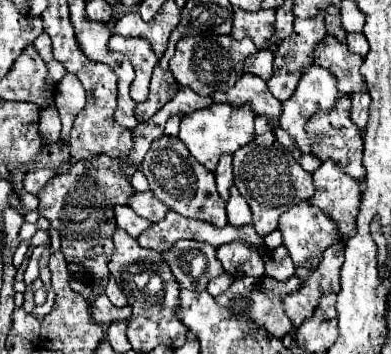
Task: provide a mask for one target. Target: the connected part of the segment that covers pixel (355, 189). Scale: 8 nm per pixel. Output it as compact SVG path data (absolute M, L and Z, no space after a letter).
M325 161L315 173L315 195L309 199L311 205L327 213L339 235L349 239L355 235L355 217L361 203L361 187L355 179L345 175L335 161Z

